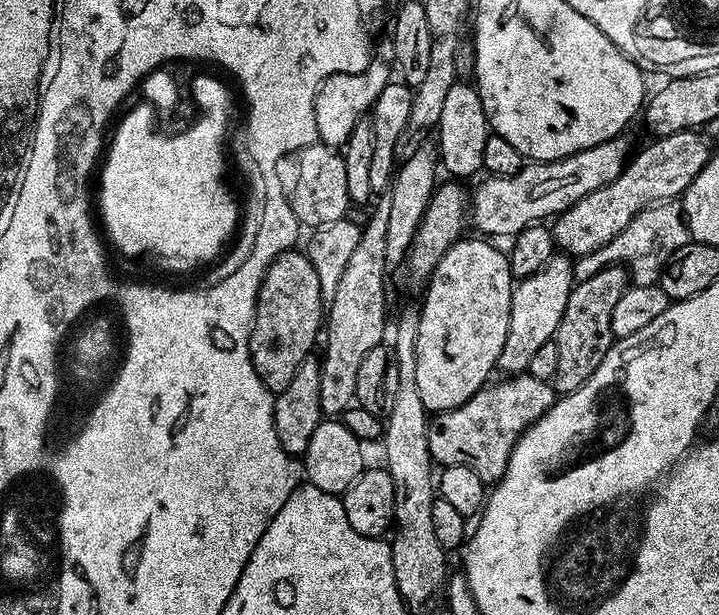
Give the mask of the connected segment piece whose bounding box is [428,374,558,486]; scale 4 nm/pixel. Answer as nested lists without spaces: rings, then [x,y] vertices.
[[[512,374],[500,379],[504,380],[498,381],[497,384],[489,382],[479,388],[462,406],[449,412],[435,413],[428,425],[429,454],[433,461],[440,466],[470,466],[470,470],[474,470],[478,478],[482,478],[488,486],[495,485],[496,481],[504,477],[504,471],[508,469],[508,459],[521,434],[546,410],[550,410],[550,406],[558,399],[556,389],[549,381],[539,380],[527,374]]]

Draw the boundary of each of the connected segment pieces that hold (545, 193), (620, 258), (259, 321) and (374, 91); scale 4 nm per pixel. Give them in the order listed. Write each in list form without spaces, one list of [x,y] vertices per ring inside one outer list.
[[[621,134],[565,159],[527,163],[523,170],[512,176],[487,177],[476,190],[473,189],[471,225],[473,223],[484,236],[512,238],[529,224],[543,221],[544,216],[559,215],[586,194],[608,185],[621,173],[631,153],[625,138]]]
[[[665,200],[642,209],[606,246],[585,256],[579,256],[573,263],[573,279],[585,280],[598,271],[611,266],[629,266],[633,284],[648,286],[659,283],[660,274],[670,254],[683,244],[689,243],[688,223],[684,220],[684,209],[676,200]]]
[[[289,250],[272,261],[256,299],[256,319],[252,321],[252,336],[248,340],[254,370],[272,393],[286,390],[294,370],[309,359],[308,351],[315,346],[316,335],[321,335],[325,312],[318,274],[303,251]]]
[[[369,59],[366,70],[358,70],[358,74],[334,74],[320,83],[314,102],[314,122],[319,143],[327,148],[343,149],[350,138],[350,130],[354,130],[357,122],[369,115],[372,103],[393,79],[393,65],[385,60]]]

